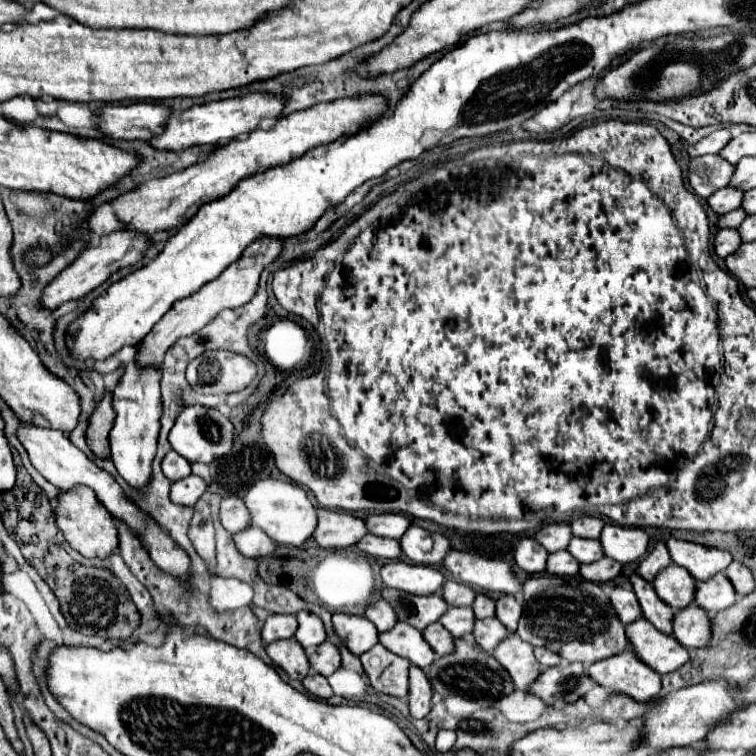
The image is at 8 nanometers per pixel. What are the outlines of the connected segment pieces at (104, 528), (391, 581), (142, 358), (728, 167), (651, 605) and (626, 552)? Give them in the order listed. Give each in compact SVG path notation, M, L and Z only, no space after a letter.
M78 487L78 491L62 491L56 505L56 521L60 531L72 549L88 559L106 559L118 549L118 525L116 519L98 503L98 497L88 487Z
M406 561L386 563L380 571L386 587L394 587L412 595L432 595L444 585L444 575L430 565L416 565Z
M260 237L254 243L250 243L250 247L244 249L242 257L234 263L230 263L222 275L218 275L218 279L206 283L200 287L200 291L196 291L194 295L188 295L184 299L178 299L172 309L154 325L154 329L150 331L150 335L146 335L146 339L138 345L138 355L136 361L140 365L162 365L162 355L166 353L168 347L172 347L176 343L176 339L180 337L188 337L194 335L196 331L200 331L206 323L210 323L222 309L236 309L246 305L256 289L258 289L258 281L260 281L260 273L264 271L266 265L270 265L272 261L278 259L278 255L284 249L284 239L278 237Z
M702 155L694 157L690 161L690 185L694 187L694 193L702 199L708 199L714 191L728 187L732 175L734 175L734 165L722 159L720 155Z
M632 573L630 583L634 587L634 593L640 601L642 613L644 617L662 633L672 633L672 621L674 621L674 609L670 605L666 605L654 591L654 587L642 579L638 573Z
M608 523L602 529L600 543L604 547L604 555L618 563L634 563L644 557L648 549L648 535L636 527L622 527Z

